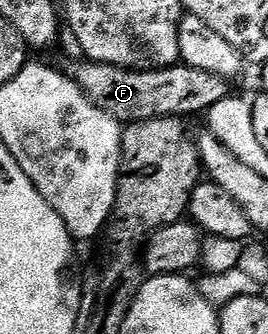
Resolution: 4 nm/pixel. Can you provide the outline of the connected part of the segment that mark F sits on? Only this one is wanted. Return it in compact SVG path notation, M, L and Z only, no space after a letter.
M81 59L78 65L67 69L67 73L92 105L99 107L99 111L111 115L111 119L121 122L122 126L134 125L136 121L146 121L156 117L190 119L189 117L195 116L196 113L205 115L211 107L215 106L215 103L220 103L223 99L231 96L230 78L220 77L211 71L199 71L199 67L191 67L184 63L168 65L165 69L156 67L125 69L121 65L108 65L107 63Z

